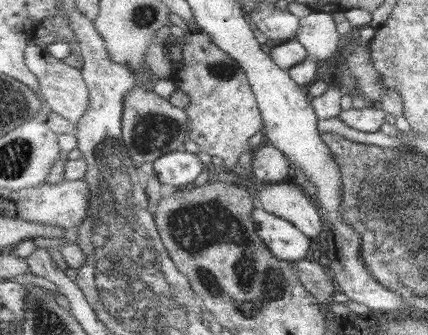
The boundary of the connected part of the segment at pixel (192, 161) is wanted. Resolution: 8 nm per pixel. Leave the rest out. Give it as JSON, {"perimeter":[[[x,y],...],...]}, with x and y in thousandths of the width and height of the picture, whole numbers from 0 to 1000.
{"perimeter":[[[432,445],[400,451],[355,484],[360,519],[376,549],[416,564],[442,558],[479,525],[479,493],[456,457]]]}

